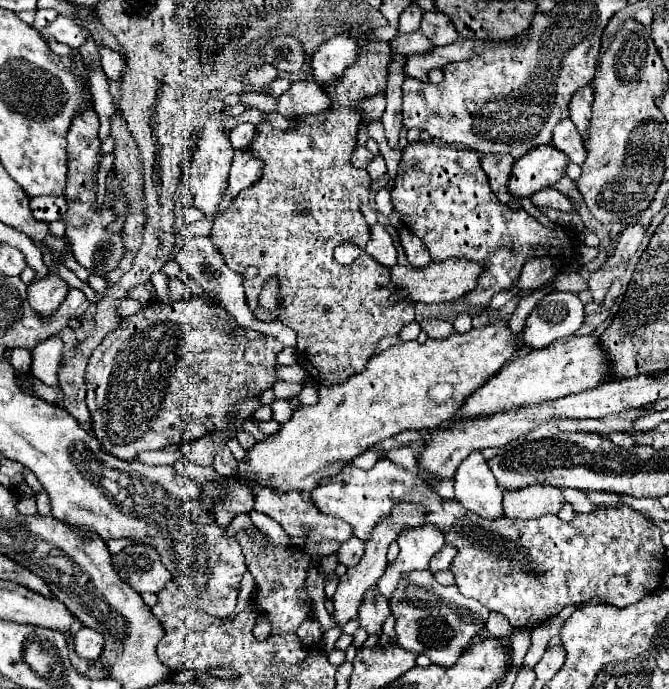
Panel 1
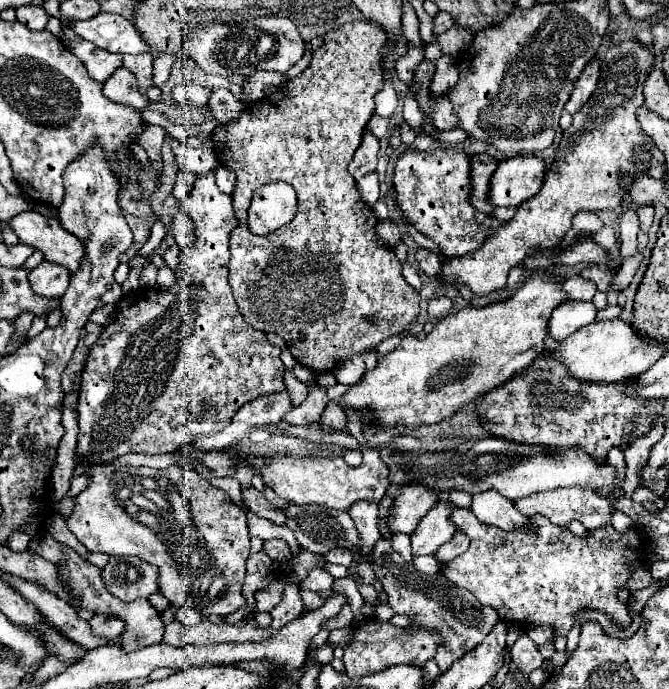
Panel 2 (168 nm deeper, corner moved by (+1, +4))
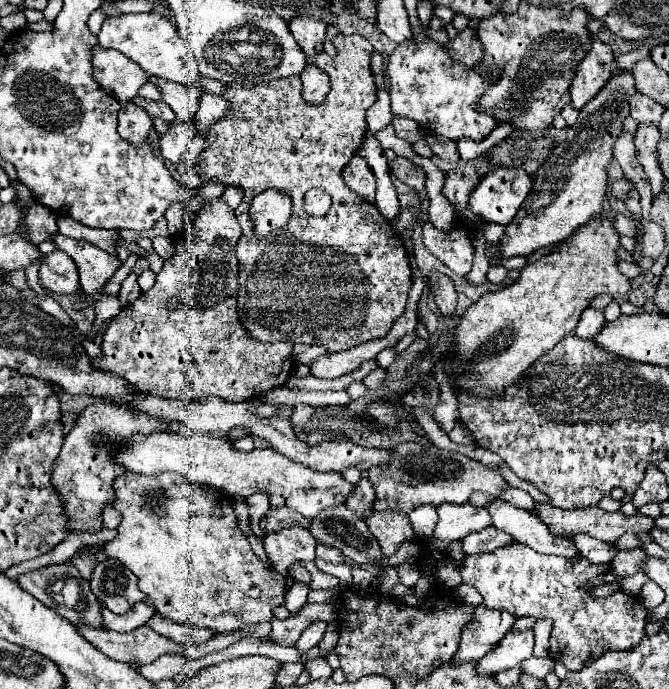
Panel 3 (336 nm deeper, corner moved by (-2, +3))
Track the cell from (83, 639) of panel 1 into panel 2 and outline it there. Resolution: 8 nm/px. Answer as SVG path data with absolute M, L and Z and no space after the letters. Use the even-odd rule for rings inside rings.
M93 616L89 620L89 626L91 626L91 632L93 636L99 636L99 638L105 638L105 640L117 640L121 636L121 630L123 630L123 622L117 620L117 618L107 618L107 616Z

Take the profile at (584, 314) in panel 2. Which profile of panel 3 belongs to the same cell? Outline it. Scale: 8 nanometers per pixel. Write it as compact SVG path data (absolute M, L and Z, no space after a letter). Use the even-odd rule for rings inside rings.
M588 307L588 309L582 313L582 319L580 319L580 323L578 323L578 327L576 327L574 333L576 333L580 339L594 339L594 337L600 333L600 329L604 327L604 323L606 323L606 319L604 319L602 311Z

